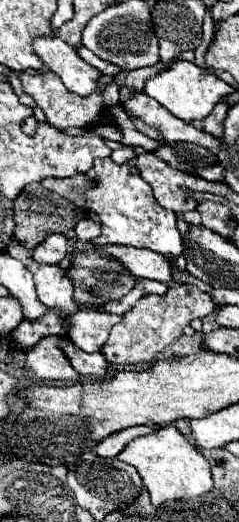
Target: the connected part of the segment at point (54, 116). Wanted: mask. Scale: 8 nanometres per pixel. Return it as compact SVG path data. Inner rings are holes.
M21 72L19 74L19 80L23 84L23 90L25 94L29 94L37 106L45 112L47 116L47 122L57 128L57 130L69 130L69 128L77 128L77 126L89 126L93 124L95 120L103 118L105 112L107 112L107 106L103 102L103 94L105 94L105 88L113 82L113 76L107 76L107 74L101 74L99 80L97 80L97 88L93 94L89 96L79 96L79 94L73 94L69 92L61 78L57 78L55 72L39 72L39 74L27 74L27 72Z

